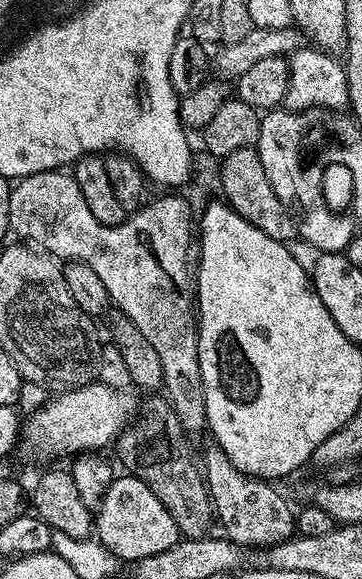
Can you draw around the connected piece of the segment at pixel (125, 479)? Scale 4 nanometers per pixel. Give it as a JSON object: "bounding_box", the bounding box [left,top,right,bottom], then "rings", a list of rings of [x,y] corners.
{"bounding_box":[93,474,181,562],"rings":[[[130,474],[116,475],[109,490],[105,490],[105,498],[93,516],[93,532],[121,562],[134,562],[161,554],[181,538],[180,530],[169,510],[165,510],[161,498],[157,498],[145,482]]]}

